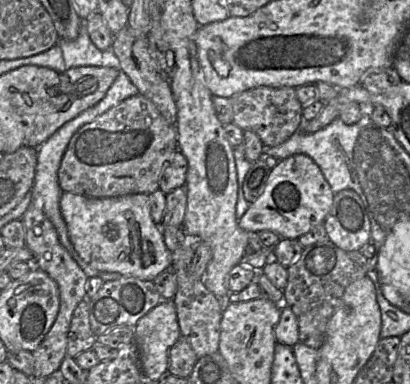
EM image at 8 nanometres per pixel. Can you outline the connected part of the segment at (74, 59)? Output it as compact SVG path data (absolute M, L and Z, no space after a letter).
M85 22L82 23L75 40L59 39L57 45L62 50L67 69L82 66L111 66L111 61L106 59L107 53L99 50L91 41Z

